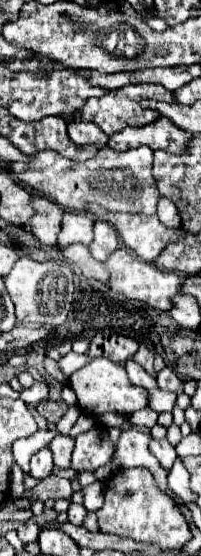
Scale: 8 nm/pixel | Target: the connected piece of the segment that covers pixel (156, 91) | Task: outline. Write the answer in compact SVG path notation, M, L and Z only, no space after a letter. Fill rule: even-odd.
M137 84L137 86L125 86L119 90L111 90L101 98L89 98L85 104L85 120L95 122L101 126L101 130L111 136L115 132L121 132L127 126L145 126L153 120L159 120L161 114L157 110L149 110L149 108L141 108L141 100L145 98L155 98L161 102L177 102L173 100L173 94L165 88L161 88L159 84Z

